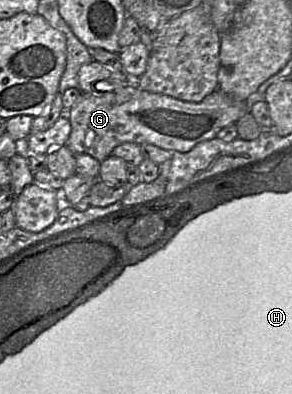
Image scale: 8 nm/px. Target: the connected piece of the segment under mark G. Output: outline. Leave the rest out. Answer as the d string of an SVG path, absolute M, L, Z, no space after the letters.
M136 85L112 86L108 91L82 93L73 106L65 112L71 124L66 146L74 154L88 154L102 162L112 155L115 147L126 142L151 144L168 151L186 153L196 144L211 140L225 126L235 124L246 112L247 101L238 101L231 95L216 89L200 102L183 101L171 96L139 89Z

